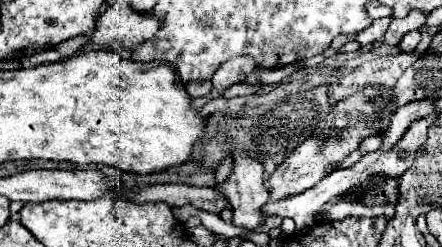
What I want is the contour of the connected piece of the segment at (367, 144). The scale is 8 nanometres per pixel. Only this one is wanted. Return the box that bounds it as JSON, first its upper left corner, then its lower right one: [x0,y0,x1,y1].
[359,134,382,155]

